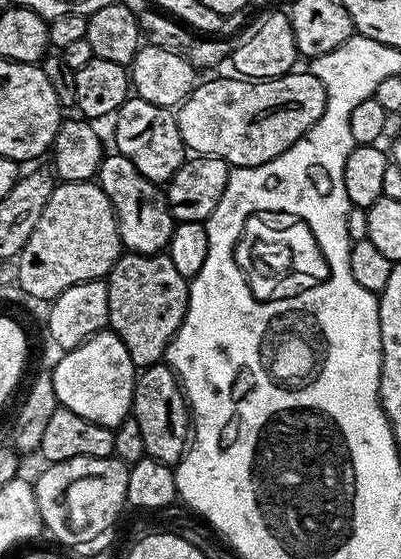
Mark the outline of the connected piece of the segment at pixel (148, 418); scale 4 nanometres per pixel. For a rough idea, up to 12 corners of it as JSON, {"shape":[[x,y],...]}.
{"shape":[[162,361],[133,386],[145,454],[181,462],[191,439],[187,396]]}

